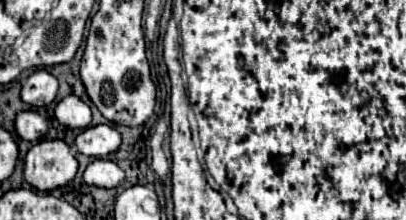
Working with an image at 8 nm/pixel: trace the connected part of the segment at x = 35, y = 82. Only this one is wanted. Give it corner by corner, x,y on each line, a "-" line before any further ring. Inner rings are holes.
36,70
28,76
26,84
22,86
20,98
30,108
44,108
56,98
56,92
58,92
58,80
46,70

